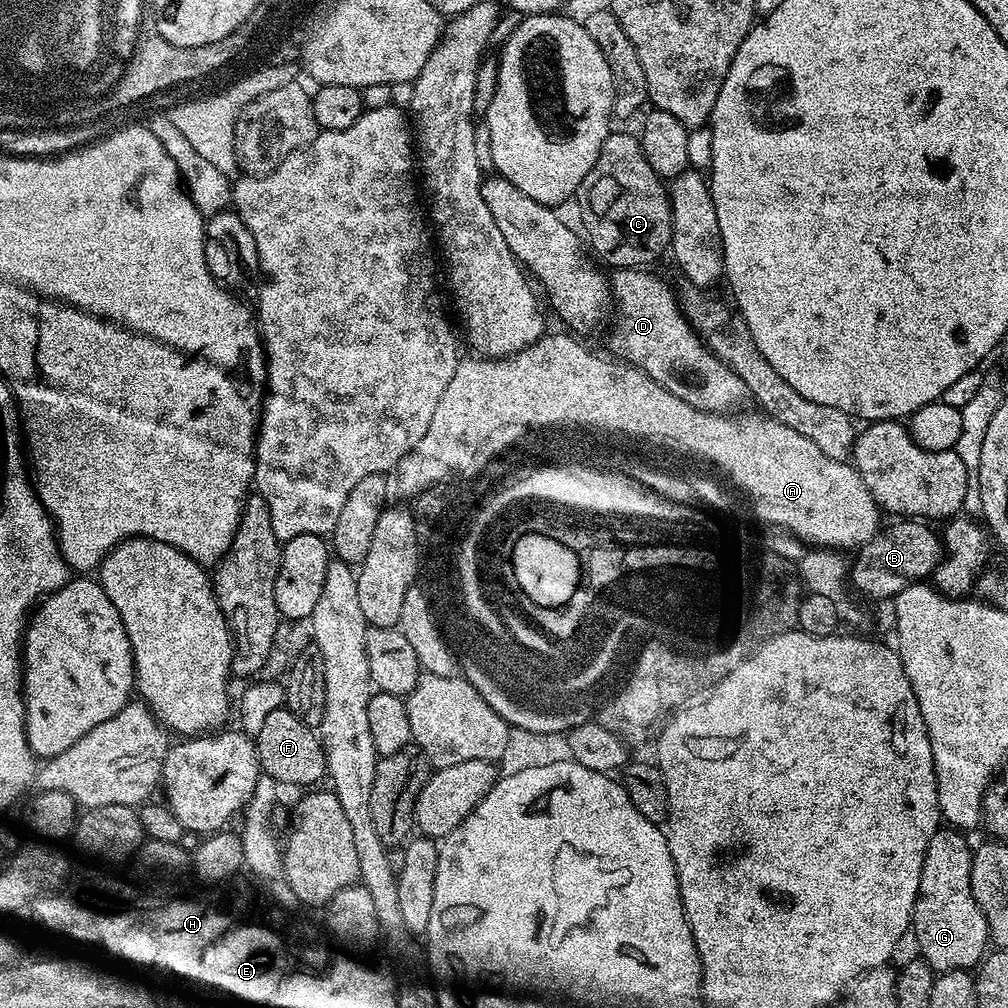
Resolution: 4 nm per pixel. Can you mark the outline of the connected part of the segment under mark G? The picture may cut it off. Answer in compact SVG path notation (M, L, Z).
M951 826L936 829L926 858L922 862L922 878L912 911L911 935L916 935L919 955L931 966L933 973L972 970L983 961L989 947L986 918L978 906L970 886L973 845L963 831Z

